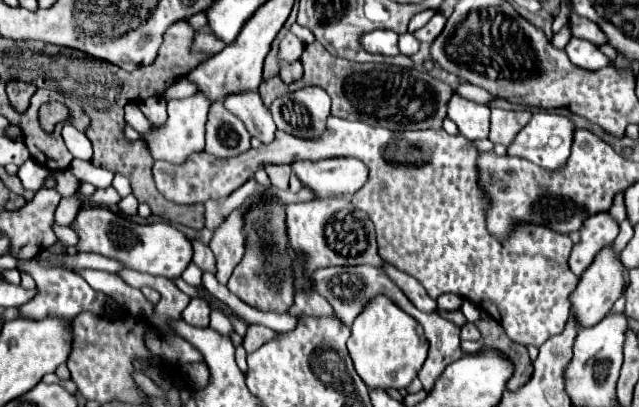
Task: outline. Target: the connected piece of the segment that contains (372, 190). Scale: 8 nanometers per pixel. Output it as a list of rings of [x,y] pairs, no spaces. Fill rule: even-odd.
[[[329,115],[329,121],[326,123],[326,129],[319,138],[316,139],[301,139],[301,137],[293,137],[285,131],[277,131],[275,135],[275,141],[271,145],[261,145],[257,149],[249,149],[237,157],[231,157],[231,159],[217,159],[217,157],[211,157],[207,153],[195,153],[189,157],[189,161],[185,165],[171,165],[171,163],[165,163],[165,161],[155,161],[153,165],[153,175],[155,175],[155,183],[157,183],[157,189],[161,191],[161,195],[173,203],[179,203],[179,205],[193,205],[193,203],[205,203],[209,199],[225,199],[229,197],[235,189],[239,189],[247,179],[251,179],[251,175],[259,169],[259,167],[265,167],[269,163],[275,163],[275,165],[291,165],[295,159],[309,159],[309,161],[318,161],[321,159],[329,159],[329,157],[357,157],[361,161],[365,161],[367,169],[369,169],[369,179],[367,183],[357,191],[353,193],[351,197],[351,203],[365,211],[369,215],[369,219],[373,221],[375,225],[375,233],[377,233],[377,245],[379,245],[379,253],[381,257],[395,265],[397,269],[413,275],[427,291],[429,291],[429,297],[437,299],[441,293],[447,293],[447,291],[453,291],[461,297],[467,297],[471,299],[473,303],[477,303],[477,307],[481,307],[483,311],[489,313],[491,319],[495,319],[499,325],[503,325],[505,333],[509,335],[511,341],[515,343],[521,343],[521,345],[535,345],[535,347],[541,347],[549,337],[553,335],[559,335],[563,329],[565,329],[565,323],[569,319],[569,293],[573,291],[573,287],[577,285],[577,277],[569,271],[569,265],[567,265],[567,259],[569,259],[569,253],[571,253],[571,239],[567,235],[561,235],[561,233],[553,233],[551,229],[545,229],[541,225],[519,225],[515,231],[513,231],[513,237],[509,237],[509,241],[503,241],[499,243],[497,239],[493,239],[487,229],[485,229],[485,195],[481,193],[479,185],[477,185],[477,149],[469,145],[469,141],[463,137],[463,135],[447,135],[443,129],[441,131],[389,131],[389,129],[383,129],[383,127],[371,127],[367,123],[361,123],[361,121],[345,121],[345,119],[337,119],[333,115]]]

